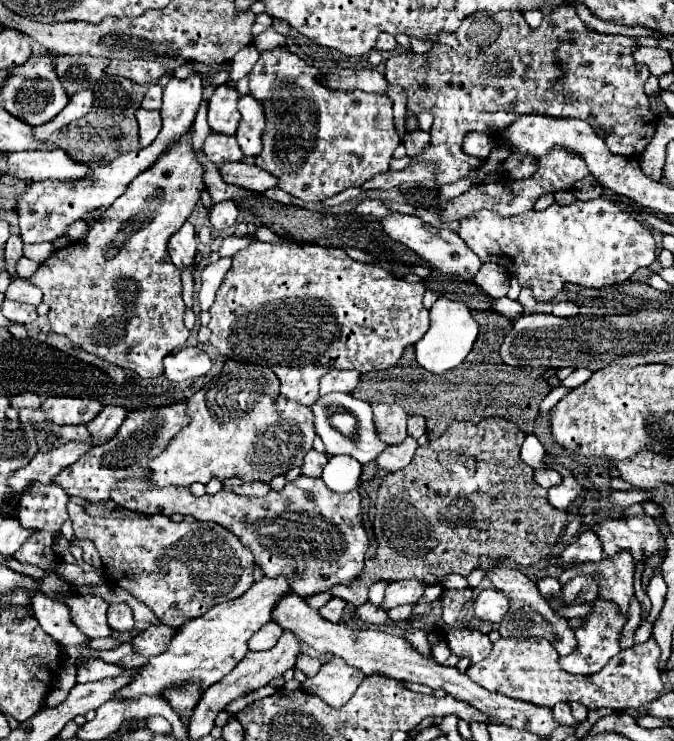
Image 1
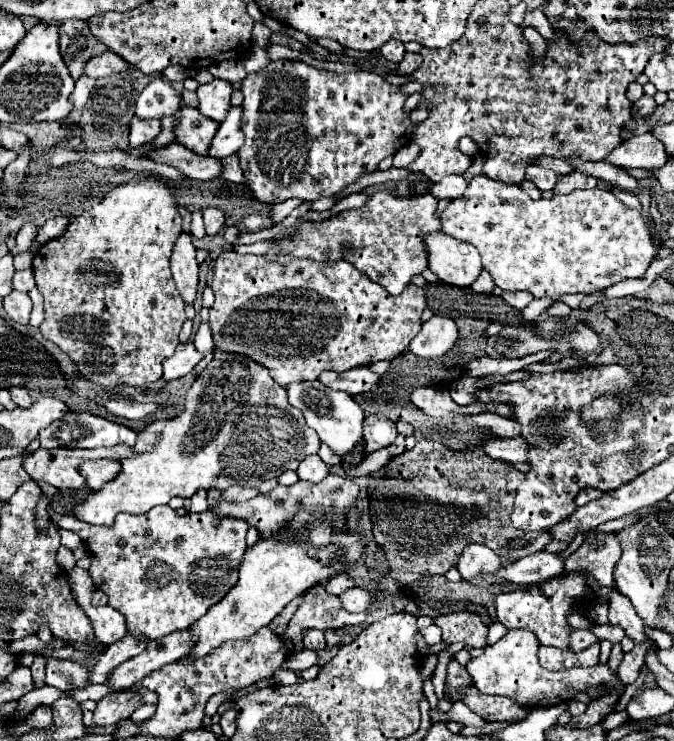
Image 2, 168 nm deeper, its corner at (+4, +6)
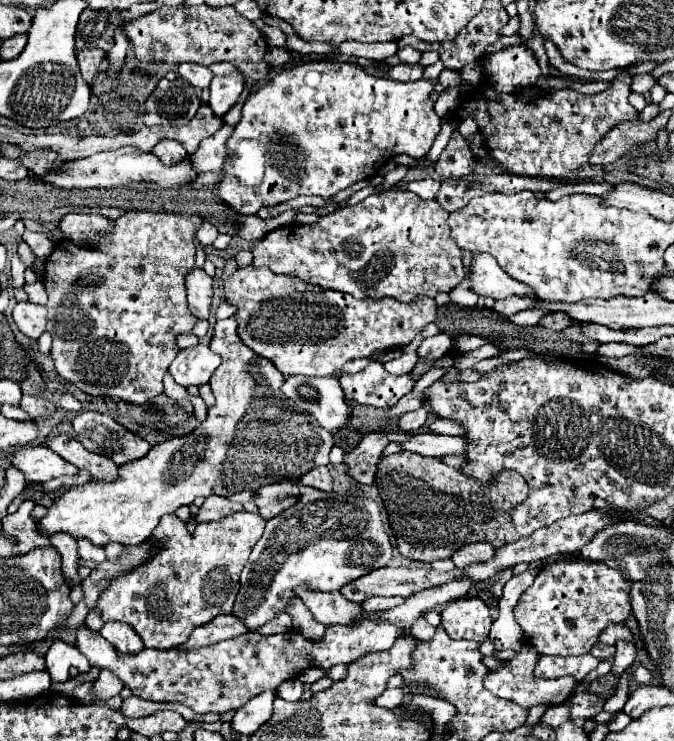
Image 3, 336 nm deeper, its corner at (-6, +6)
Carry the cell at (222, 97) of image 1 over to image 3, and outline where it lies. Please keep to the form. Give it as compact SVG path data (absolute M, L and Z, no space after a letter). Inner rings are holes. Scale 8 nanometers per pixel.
M228 74L228 76L214 76L210 82L210 100L208 106L212 112L222 118L242 96L244 92L244 78L242 74Z

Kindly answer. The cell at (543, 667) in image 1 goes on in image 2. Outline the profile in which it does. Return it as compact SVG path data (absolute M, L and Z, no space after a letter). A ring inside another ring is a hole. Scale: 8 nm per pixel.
M510 630L502 640L498 640L492 646L486 646L486 652L478 658L472 658L466 666L468 674L474 680L474 686L482 694L498 694L506 696L522 706L554 706L568 702L576 692L584 692L590 686L602 686L608 692L620 690L622 684L618 676L610 672L608 666L596 664L592 668L572 668L572 670L562 670L562 672L548 672L536 662L538 654L538 640L532 632L528 630Z

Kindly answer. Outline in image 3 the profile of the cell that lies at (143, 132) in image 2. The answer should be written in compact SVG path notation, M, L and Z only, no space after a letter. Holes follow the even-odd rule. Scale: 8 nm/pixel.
M166 138L166 140L158 142L158 146L154 146L154 154L166 164L174 164L174 162L182 160L188 152L182 148L180 142L174 142L174 140Z

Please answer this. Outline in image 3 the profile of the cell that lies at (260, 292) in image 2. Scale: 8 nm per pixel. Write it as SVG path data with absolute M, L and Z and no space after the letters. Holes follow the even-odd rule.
M254 264L236 268L236 272L226 278L224 296L228 304L238 308L234 318L238 322L240 340L262 358L268 358L284 376L338 376L342 366L350 360L372 358L382 352L408 346L426 324L436 320L434 298L416 298L414 302L398 302L396 298L358 300L338 290L310 286L308 282L300 282L300 278L292 278L290 274L274 274L272 270L256 268Z

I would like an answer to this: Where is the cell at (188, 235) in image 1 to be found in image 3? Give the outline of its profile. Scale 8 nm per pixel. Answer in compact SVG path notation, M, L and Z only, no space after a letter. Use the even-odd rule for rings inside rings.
M192 268L186 274L186 292L190 312L196 318L208 318L212 304L212 278L202 268Z

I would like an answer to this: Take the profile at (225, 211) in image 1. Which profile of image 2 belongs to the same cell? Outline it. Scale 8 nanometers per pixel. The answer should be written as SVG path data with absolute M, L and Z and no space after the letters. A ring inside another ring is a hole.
M204 208L202 210L202 218L204 218L206 234L214 236L214 234L222 232L222 228L224 228L224 212L220 212L216 208Z

